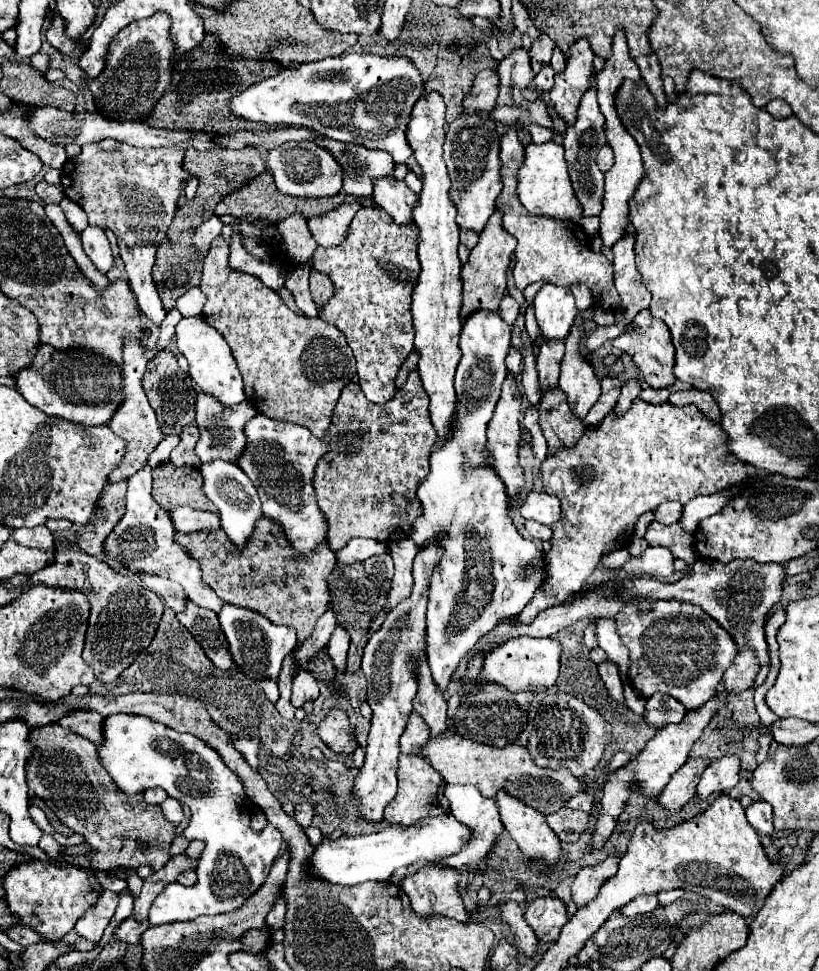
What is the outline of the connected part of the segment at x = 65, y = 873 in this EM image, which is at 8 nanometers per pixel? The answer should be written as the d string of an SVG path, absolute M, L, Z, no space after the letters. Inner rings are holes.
M35 857L23 861L21 865L15 865L15 869L11 869L11 873L3 877L3 887L3 899L11 915L17 915L21 919L21 925L33 929L45 941L63 939L63 935L75 927L77 919L81 919L103 893L95 869L69 867L51 861L41 861Z

